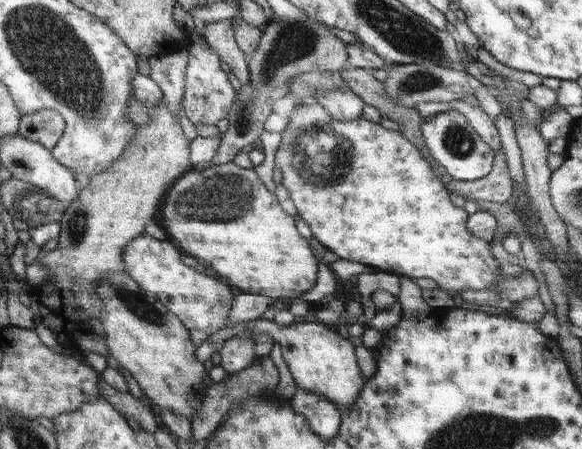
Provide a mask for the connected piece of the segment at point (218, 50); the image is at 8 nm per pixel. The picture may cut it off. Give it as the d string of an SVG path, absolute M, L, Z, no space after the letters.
M232 21L207 22L201 36L220 60L229 66L230 72L239 82L249 85L249 58L236 45Z

